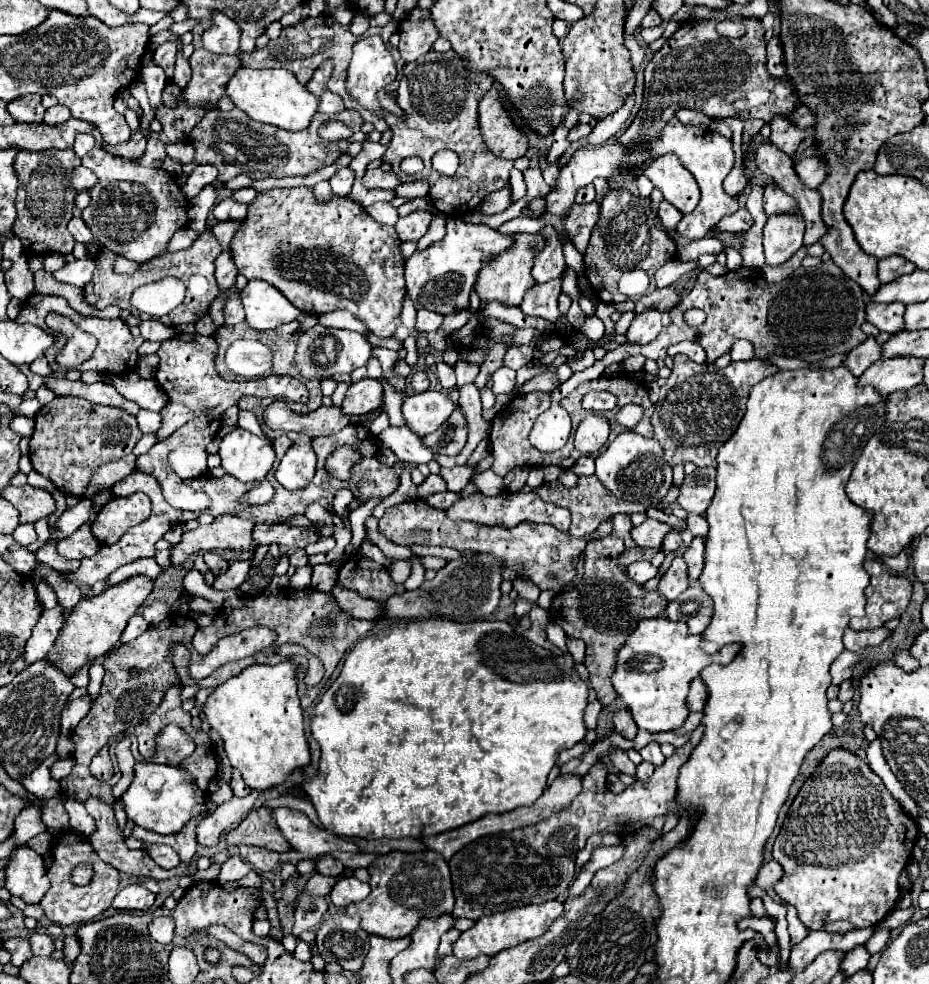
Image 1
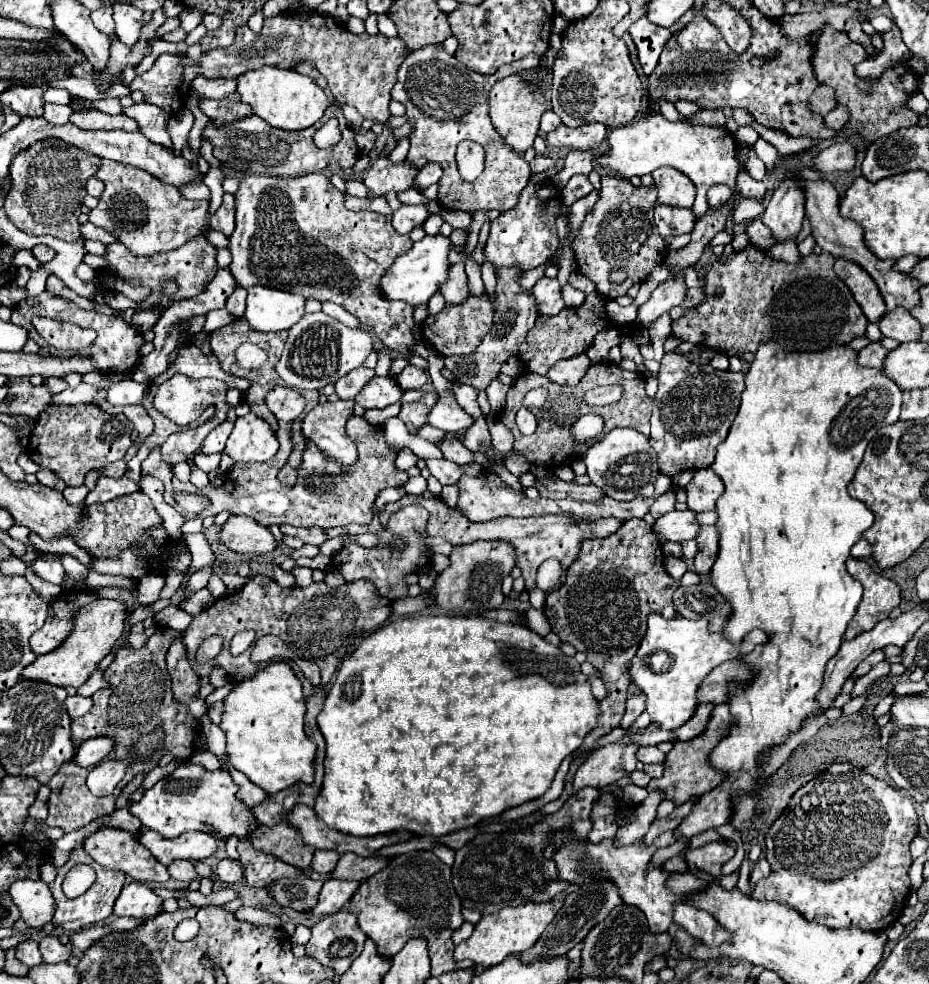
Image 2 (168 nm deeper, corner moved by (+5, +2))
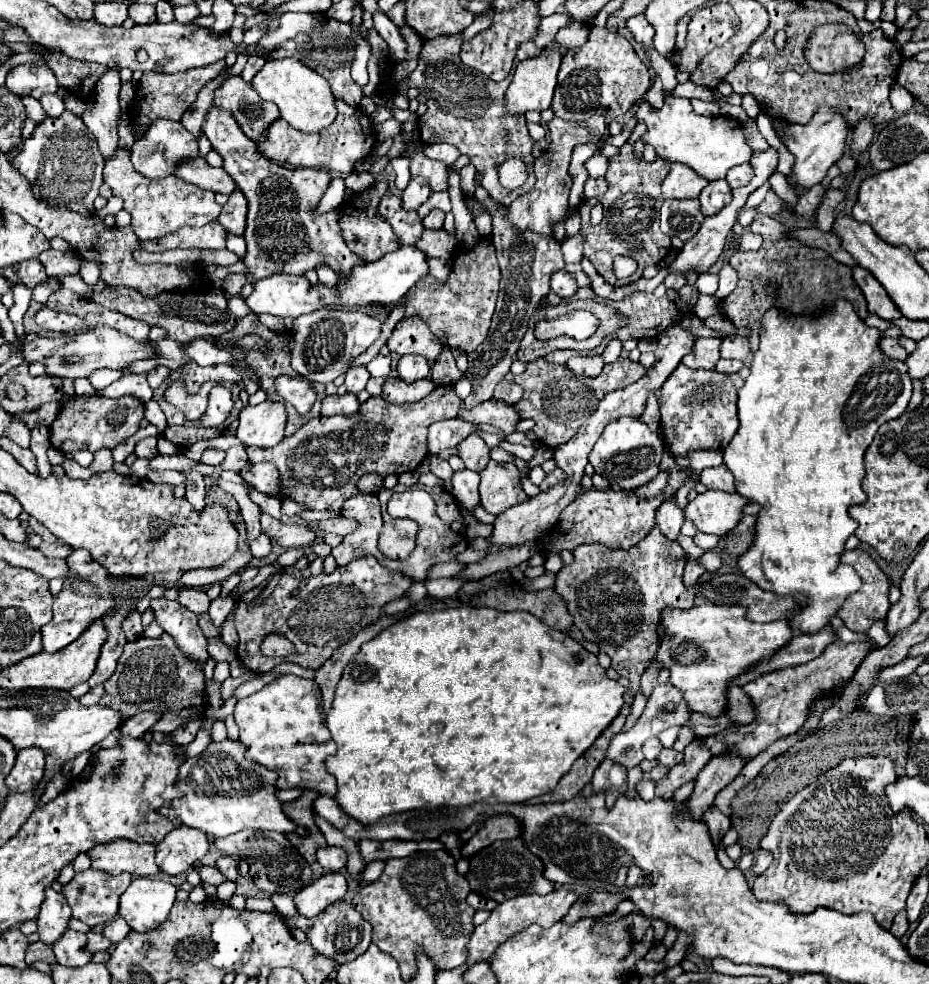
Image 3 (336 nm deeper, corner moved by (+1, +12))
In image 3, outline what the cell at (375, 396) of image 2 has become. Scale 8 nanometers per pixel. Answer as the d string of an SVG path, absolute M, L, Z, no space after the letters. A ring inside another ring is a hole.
M393 377L383 383L381 397L389 403L413 403L423 399L435 389L435 383L429 379L419 379L415 383L403 383L403 379Z

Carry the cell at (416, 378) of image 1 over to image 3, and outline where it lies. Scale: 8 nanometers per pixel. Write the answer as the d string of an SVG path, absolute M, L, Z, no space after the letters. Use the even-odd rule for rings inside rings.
M403 355L397 363L397 371L399 371L399 377L407 383L413 383L417 379L423 379L429 375L429 361L421 355Z

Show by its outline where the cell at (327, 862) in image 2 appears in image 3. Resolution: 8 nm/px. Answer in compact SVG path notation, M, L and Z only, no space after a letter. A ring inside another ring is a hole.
M337 845L323 847L317 851L317 861L325 871L341 871L347 863L347 853Z

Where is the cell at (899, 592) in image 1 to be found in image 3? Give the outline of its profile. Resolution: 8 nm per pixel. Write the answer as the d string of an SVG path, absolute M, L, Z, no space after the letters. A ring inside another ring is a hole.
M863 549L845 551L845 553L841 555L841 561L847 563L847 565L851 565L851 567L859 573L859 577L863 579L863 585L861 585L861 589L859 589L855 595L851 595L851 597L847 599L847 603L845 603L845 605L841 607L841 611L839 611L839 617L843 619L843 623L845 623L851 631L855 631L855 633L865 633L865 631L869 631L869 627L871 627L875 621L885 619L885 615L887 615L889 607L891 607L891 603L889 603L889 587L891 587L891 581L889 581L889 577L879 569L879 565L871 559L871 555L869 555L867 551L863 551Z

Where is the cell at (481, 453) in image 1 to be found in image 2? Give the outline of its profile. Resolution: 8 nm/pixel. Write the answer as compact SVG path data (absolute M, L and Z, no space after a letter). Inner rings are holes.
M429 459L427 469L441 485L457 485L461 475L473 475L481 471L481 465L473 463L469 467L459 467L455 463L449 463L447 459Z

